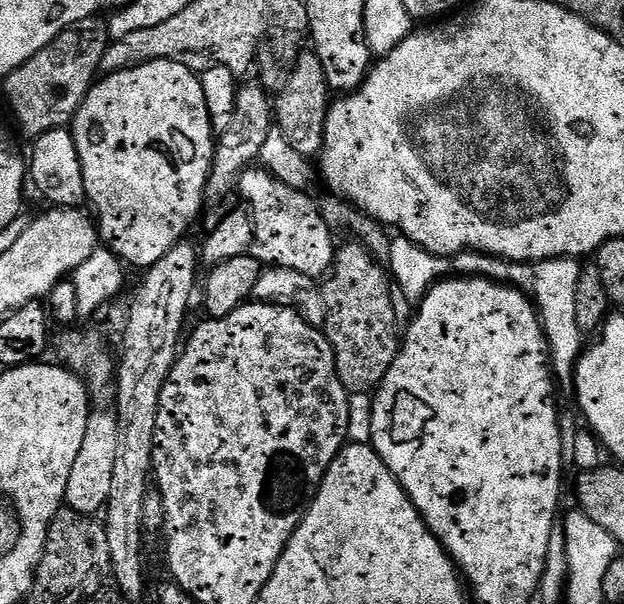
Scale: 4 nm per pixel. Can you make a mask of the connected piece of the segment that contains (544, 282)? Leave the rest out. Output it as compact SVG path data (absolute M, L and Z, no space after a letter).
M545 259L534 264L535 285L532 289L533 299L541 318L550 352L550 370L561 384L572 384L583 350L584 334L578 327L574 316L574 291L578 284L582 266L574 259Z

